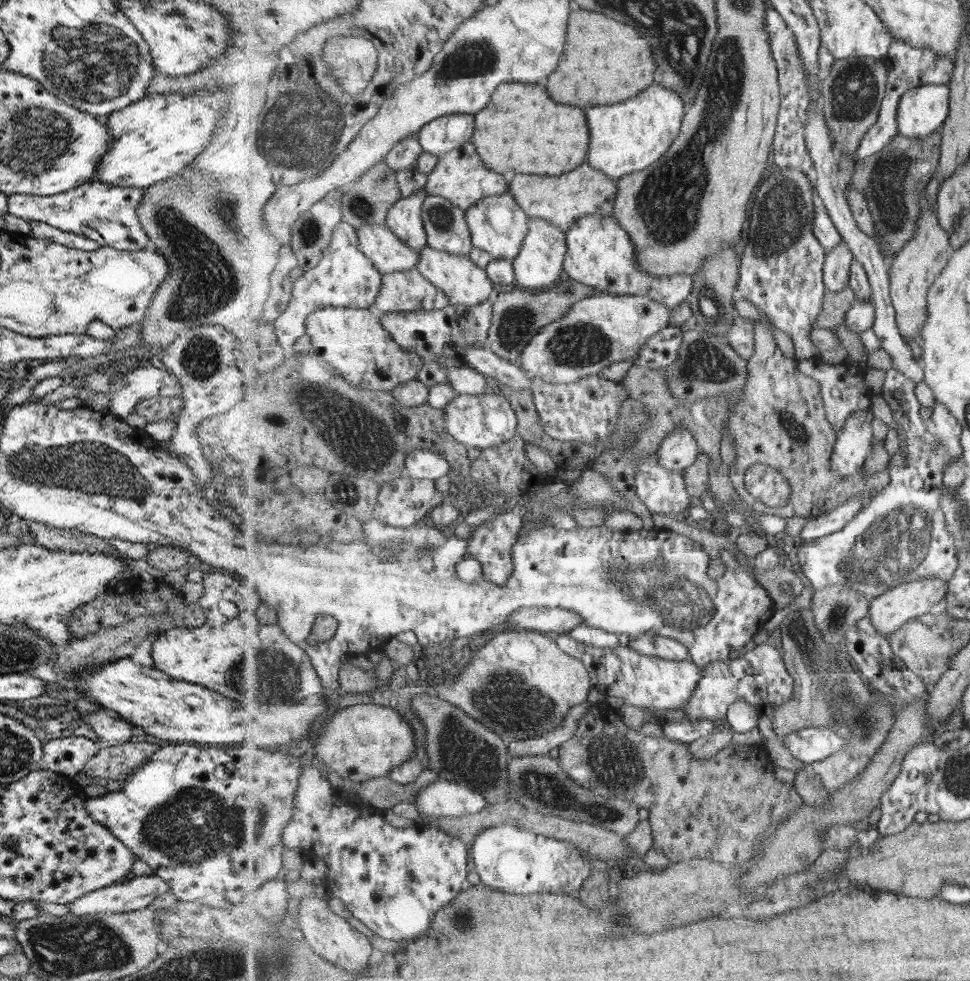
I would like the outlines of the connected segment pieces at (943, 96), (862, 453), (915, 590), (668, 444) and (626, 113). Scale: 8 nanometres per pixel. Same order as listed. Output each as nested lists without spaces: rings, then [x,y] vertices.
[[[913,85],[899,101],[898,132],[913,139],[929,138],[950,114],[949,85]]]
[[[871,407],[856,410],[848,418],[847,423],[844,424],[843,430],[838,432],[838,441],[836,442],[832,456],[832,469],[834,473],[837,473],[840,477],[854,475],[857,471],[863,469],[862,466],[870,454],[872,444],[877,440],[873,430],[874,419],[875,414],[873,414]]]
[[[917,580],[909,584],[898,585],[895,589],[871,600],[868,620],[873,622],[877,632],[887,637],[900,631],[911,619],[917,619],[935,610],[941,609],[949,592],[949,584],[945,580]]]
[[[685,426],[677,427],[671,435],[663,439],[659,449],[660,463],[666,469],[683,470],[689,468],[697,458],[699,444],[693,433]]]
[[[651,85],[645,92],[641,92],[641,96],[633,96],[633,98],[620,102],[620,104],[597,106],[597,108],[589,110],[589,129],[592,129],[592,143],[588,151],[587,163],[617,181],[623,176],[653,168],[665,153],[669,153],[675,140],[681,134],[687,111],[684,98],[670,88],[661,85]]]

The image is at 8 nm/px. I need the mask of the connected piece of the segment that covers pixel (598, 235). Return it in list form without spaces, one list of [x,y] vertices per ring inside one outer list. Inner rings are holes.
[[[587,215],[585,218],[577,220],[568,230],[568,256],[565,259],[564,267],[570,279],[587,286],[596,288],[596,292],[613,291],[615,295],[637,295],[649,297],[659,301],[664,305],[676,308],[683,302],[688,301],[694,287],[694,276],[690,274],[673,274],[673,276],[651,276],[648,272],[641,271],[640,264],[636,260],[637,248],[633,245],[633,240],[629,237],[624,227],[620,225],[614,216],[603,217],[597,215]]]

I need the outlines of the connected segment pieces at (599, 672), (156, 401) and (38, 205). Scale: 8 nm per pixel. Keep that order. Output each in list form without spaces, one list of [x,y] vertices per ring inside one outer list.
[[[564,634],[557,635],[556,642],[565,653],[584,663],[592,677],[592,686],[603,692],[608,700],[623,698],[624,702],[636,707],[661,710],[683,708],[694,695],[703,675],[701,668],[692,660],[675,661],[646,655],[630,649],[625,643],[615,648],[595,648]]]
[[[161,395],[150,396],[149,398],[140,399],[134,404],[131,411],[134,411],[135,414],[142,416],[148,424],[156,424],[160,420],[173,419],[174,424],[176,425],[176,420],[180,415],[180,410],[183,406],[182,400],[183,398],[181,395],[179,395],[179,397],[163,397]]]
[[[93,180],[51,196],[11,194],[6,196],[6,212],[25,221],[44,222],[61,232],[83,236],[100,247],[133,252],[149,247],[136,215],[136,206],[143,195],[144,188],[105,185]]]

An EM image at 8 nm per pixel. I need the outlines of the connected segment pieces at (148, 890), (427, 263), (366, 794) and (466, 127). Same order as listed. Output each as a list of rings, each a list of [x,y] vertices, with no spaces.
[[[157,876],[127,877],[121,883],[95,889],[66,902],[69,914],[124,913],[145,908],[153,898],[169,891],[166,882]]]
[[[426,246],[420,251],[420,262],[416,267],[423,276],[428,277],[450,298],[456,306],[476,307],[483,304],[489,297],[496,295],[493,290],[495,282],[485,268],[472,259],[470,255],[457,255]]]
[[[427,769],[426,773],[422,770],[414,782],[407,784],[395,782],[388,776],[377,777],[362,783],[358,794],[364,804],[370,804],[376,811],[392,809],[400,802],[413,804],[416,794],[429,783],[433,783],[435,777],[438,776],[431,769]]]
[[[457,114],[432,120],[420,131],[423,151],[444,155],[472,143],[476,131],[475,118],[475,115]]]

